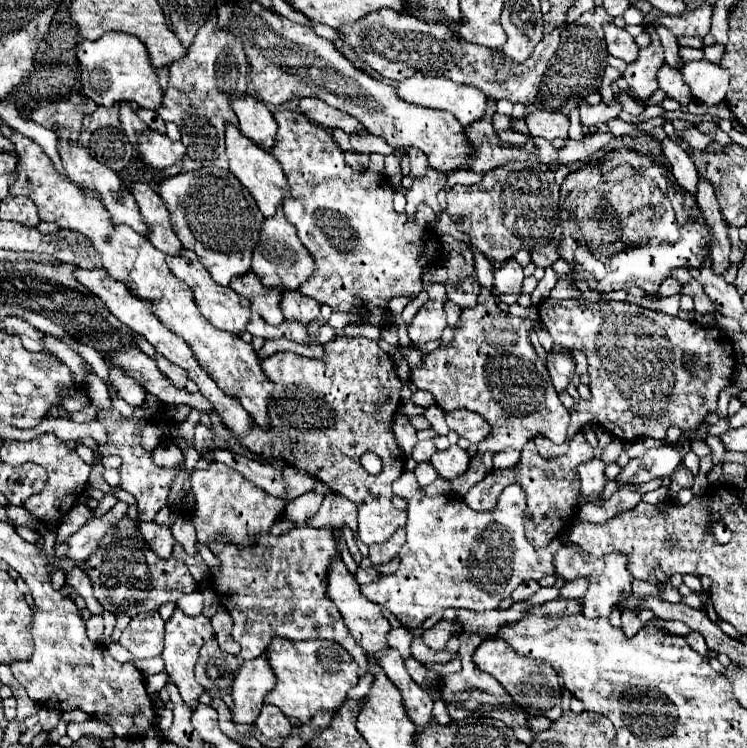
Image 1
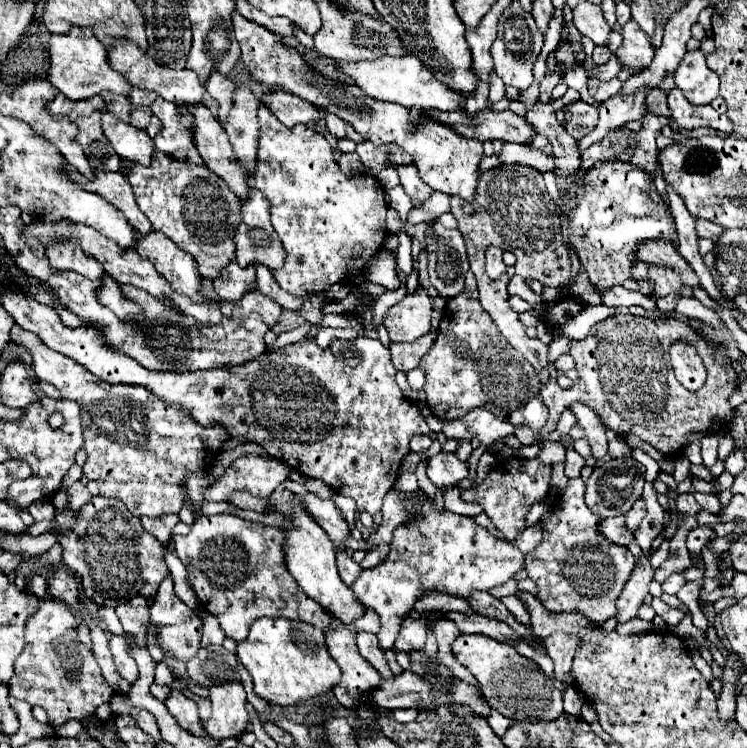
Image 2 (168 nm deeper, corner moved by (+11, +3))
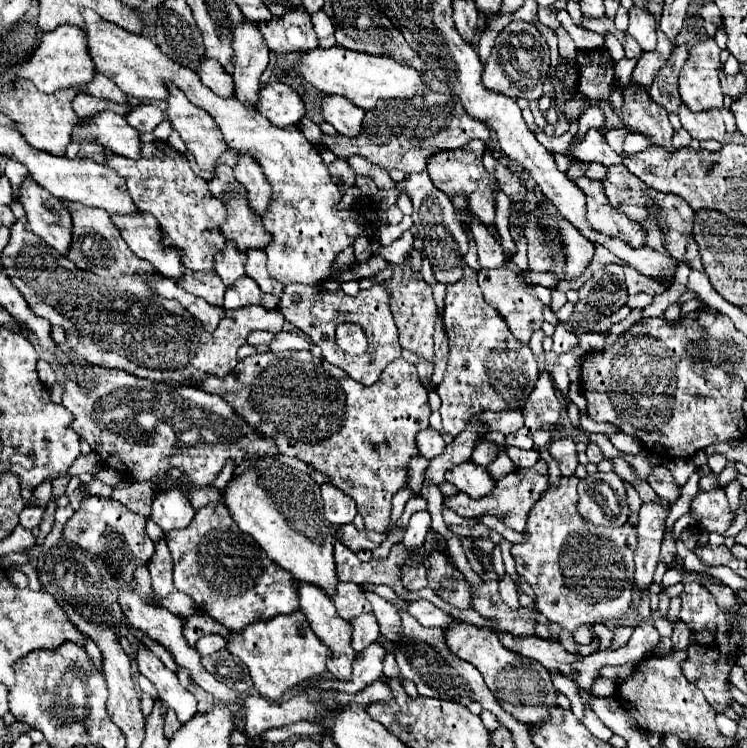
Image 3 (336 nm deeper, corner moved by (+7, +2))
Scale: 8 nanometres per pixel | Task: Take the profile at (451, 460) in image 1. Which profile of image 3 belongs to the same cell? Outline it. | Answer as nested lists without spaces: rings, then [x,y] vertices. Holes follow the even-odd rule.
[[[466,461],[454,467],[452,471],[448,471],[446,481],[452,483],[458,491],[470,495],[472,499],[480,499],[488,495],[496,485],[496,481],[488,475],[488,471],[480,469],[478,465],[472,465],[472,461]]]

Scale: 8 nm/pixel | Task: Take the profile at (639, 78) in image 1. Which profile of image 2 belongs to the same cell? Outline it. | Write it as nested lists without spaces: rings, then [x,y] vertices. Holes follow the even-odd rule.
[[[634,18],[628,20],[628,24],[622,28],[622,36],[624,36],[624,42],[616,50],[616,58],[622,70],[630,74],[646,70],[654,58],[654,48]]]

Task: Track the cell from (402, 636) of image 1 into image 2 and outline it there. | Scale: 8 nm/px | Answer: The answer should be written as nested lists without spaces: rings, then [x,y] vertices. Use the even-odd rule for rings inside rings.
[[[366,610],[366,614],[356,622],[356,630],[364,630],[364,632],[378,634],[380,632],[380,618],[376,616],[376,612]]]

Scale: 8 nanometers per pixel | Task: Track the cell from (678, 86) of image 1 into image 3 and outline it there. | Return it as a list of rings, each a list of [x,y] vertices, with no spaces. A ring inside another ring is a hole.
[[[680,105],[678,117],[682,121],[682,127],[692,135],[696,141],[716,139],[720,143],[726,141],[726,129],[722,123],[722,115],[718,109],[704,111],[704,113],[692,113],[688,107]]]

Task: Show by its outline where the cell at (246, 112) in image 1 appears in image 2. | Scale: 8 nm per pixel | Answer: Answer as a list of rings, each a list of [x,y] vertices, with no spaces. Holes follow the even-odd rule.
[[[212,72],[210,80],[206,84],[206,90],[220,104],[220,110],[218,110],[220,124],[226,124],[228,112],[232,108],[232,94],[236,92],[236,84],[232,80],[228,80],[226,76],[220,76],[220,72]]]

